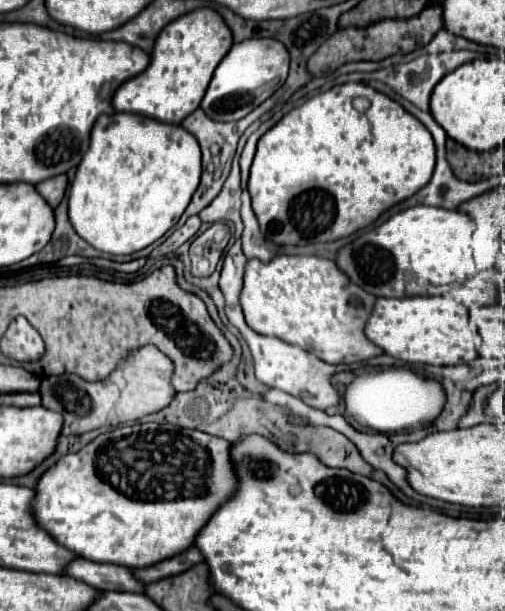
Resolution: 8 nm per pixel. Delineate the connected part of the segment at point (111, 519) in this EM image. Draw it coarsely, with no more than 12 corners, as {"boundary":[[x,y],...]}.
{"boundary":[[118,427],[40,477],[34,515],[96,563],[194,545],[238,477],[222,437]]}

